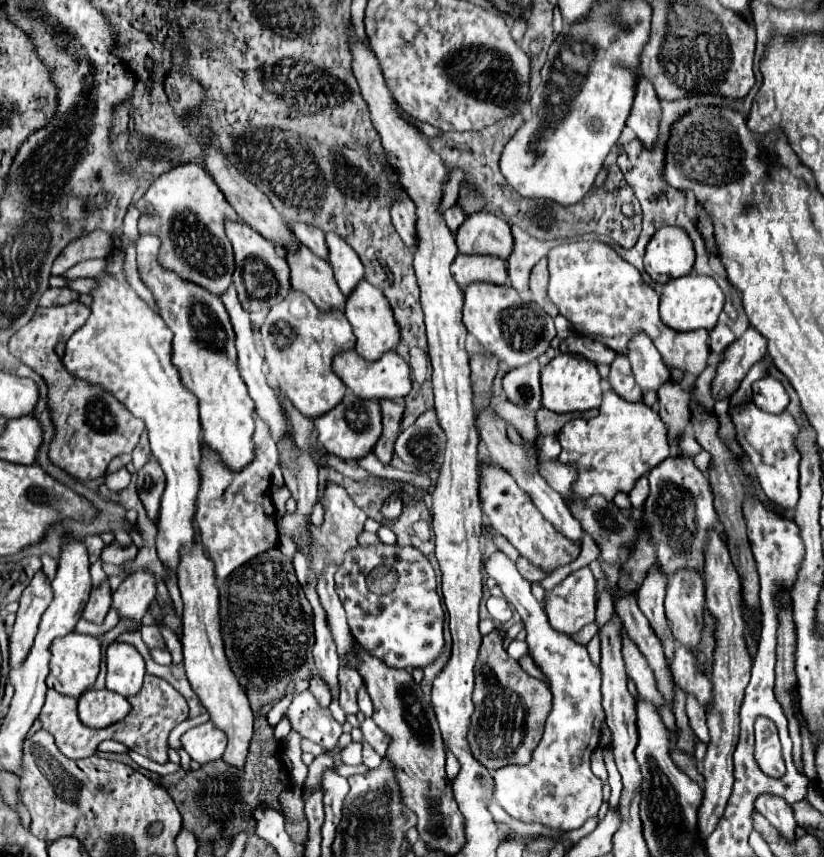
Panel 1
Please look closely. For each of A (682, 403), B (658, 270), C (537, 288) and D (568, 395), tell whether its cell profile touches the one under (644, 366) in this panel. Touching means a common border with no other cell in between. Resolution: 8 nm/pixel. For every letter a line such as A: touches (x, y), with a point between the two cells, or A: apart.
A: touches (664, 384)
B: apart
C: apart
D: apart

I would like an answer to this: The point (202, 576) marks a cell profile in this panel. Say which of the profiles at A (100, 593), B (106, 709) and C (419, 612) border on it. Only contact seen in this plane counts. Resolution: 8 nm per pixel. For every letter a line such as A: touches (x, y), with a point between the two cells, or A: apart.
A: apart
B: apart
C: apart

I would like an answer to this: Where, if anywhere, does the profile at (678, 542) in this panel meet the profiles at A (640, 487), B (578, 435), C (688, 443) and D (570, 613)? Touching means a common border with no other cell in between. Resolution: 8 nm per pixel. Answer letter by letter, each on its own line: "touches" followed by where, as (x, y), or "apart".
A: touches (649, 491)
B: touches (658, 463)
C: touches (687, 455)
D: apart

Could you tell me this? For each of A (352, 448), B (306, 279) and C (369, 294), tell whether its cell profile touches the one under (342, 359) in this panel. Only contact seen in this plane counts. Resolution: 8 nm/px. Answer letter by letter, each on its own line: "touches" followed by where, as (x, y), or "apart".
A: touches (362, 398)
B: apart
C: touches (367, 359)

